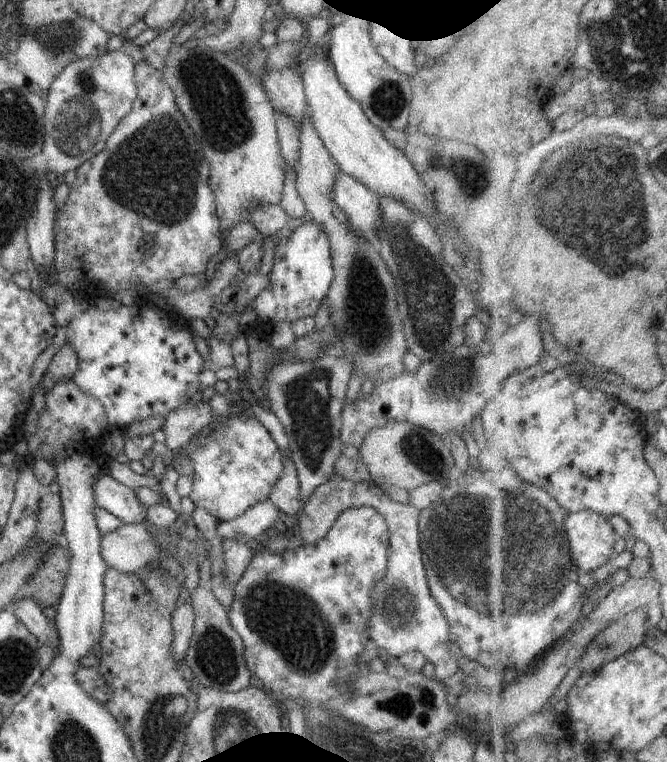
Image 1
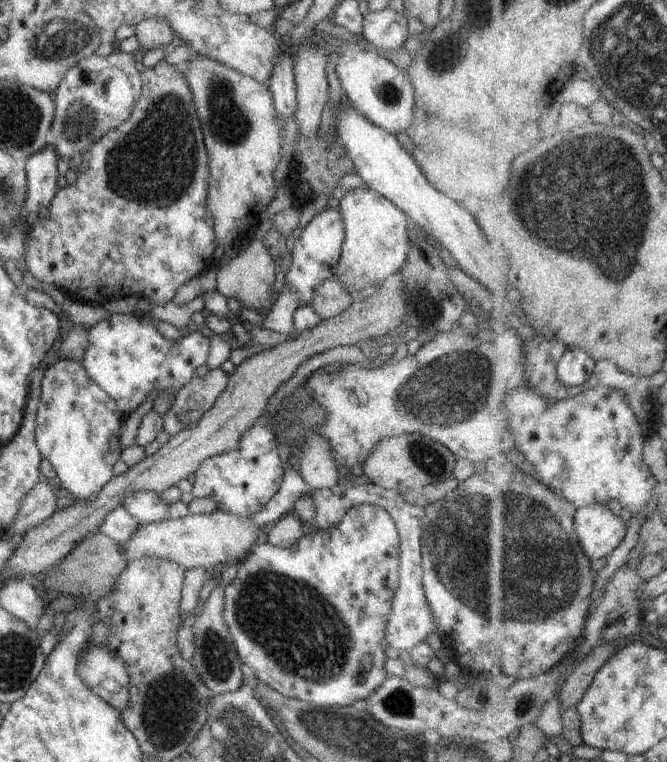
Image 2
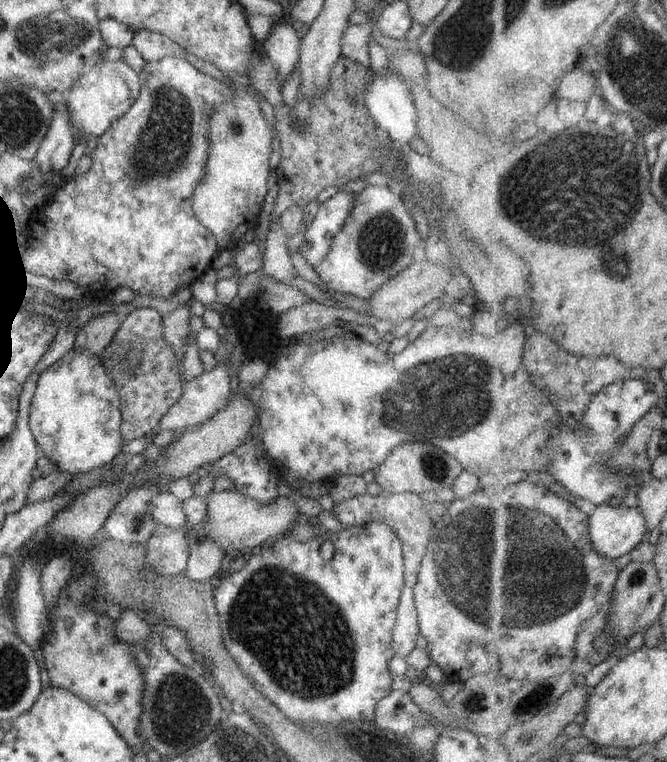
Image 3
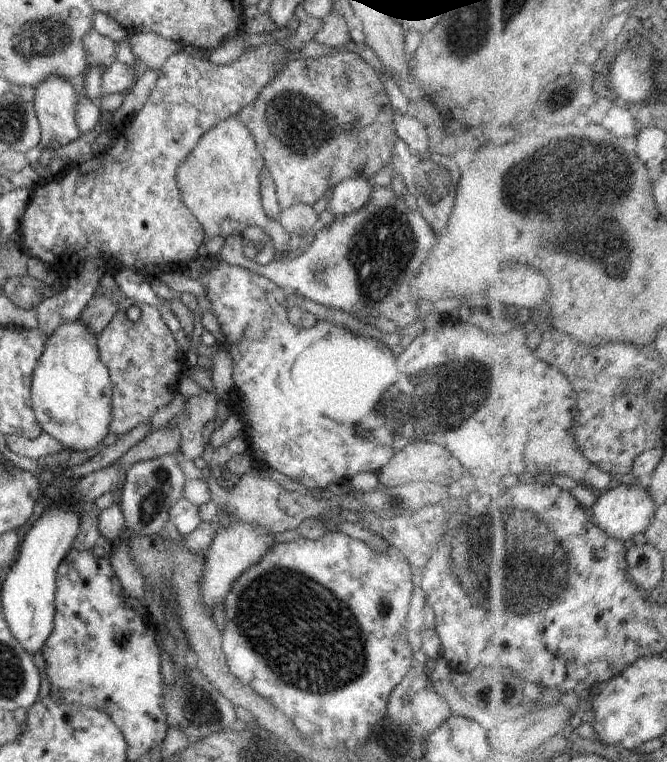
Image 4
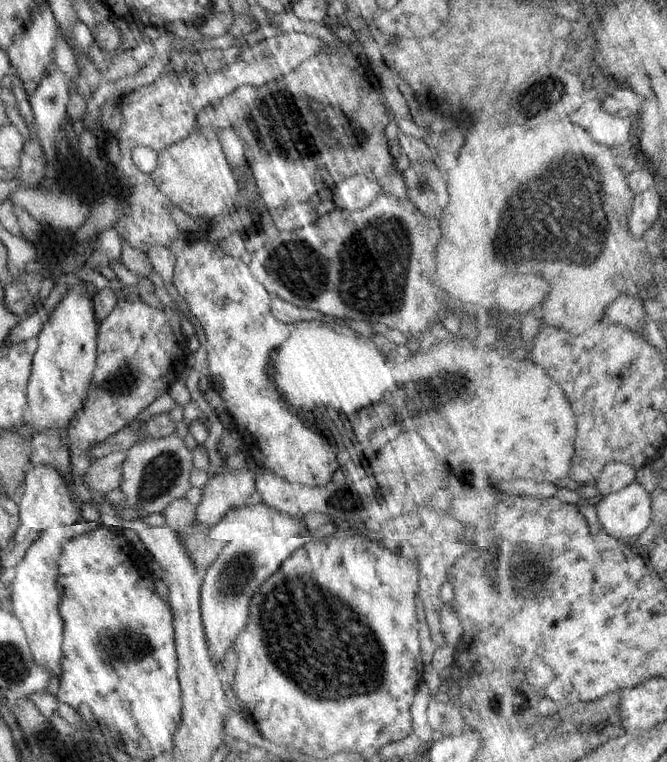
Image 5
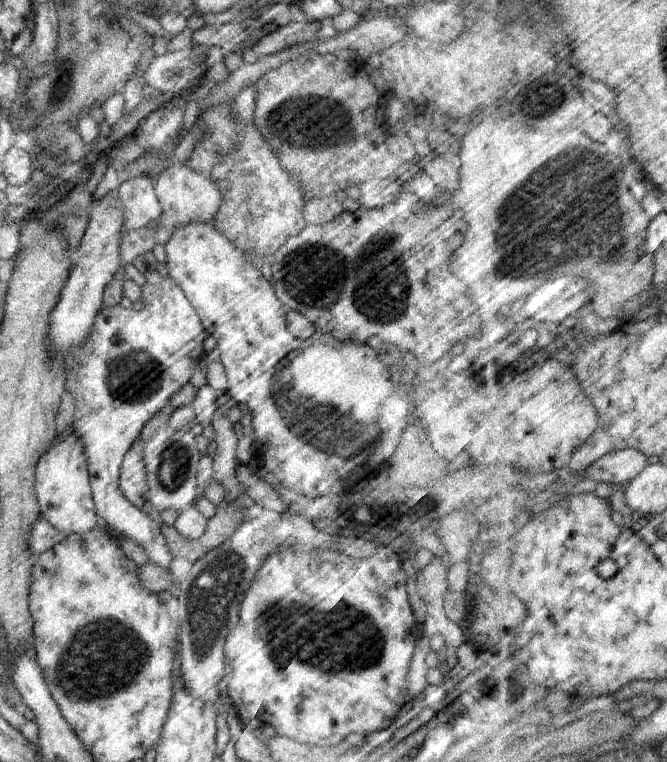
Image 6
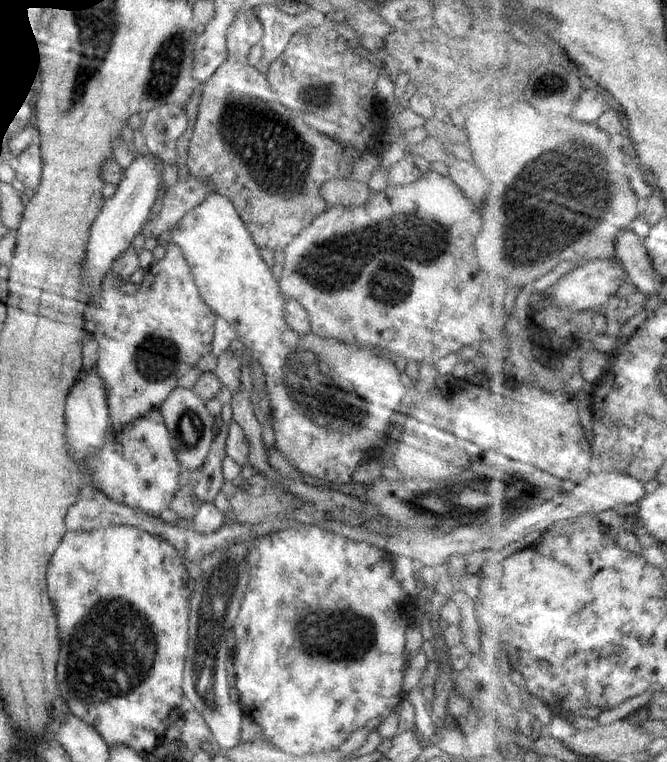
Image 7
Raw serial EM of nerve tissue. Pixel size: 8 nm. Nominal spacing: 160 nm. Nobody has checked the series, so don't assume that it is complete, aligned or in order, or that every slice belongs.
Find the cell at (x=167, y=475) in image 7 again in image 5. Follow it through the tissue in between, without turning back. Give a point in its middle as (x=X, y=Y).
(x=103, y=476)

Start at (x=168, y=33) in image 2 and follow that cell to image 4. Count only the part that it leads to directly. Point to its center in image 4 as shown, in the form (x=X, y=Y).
(x=153, y=50)

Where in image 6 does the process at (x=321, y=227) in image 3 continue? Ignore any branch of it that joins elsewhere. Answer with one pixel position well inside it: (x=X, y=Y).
(x=377, y=192)

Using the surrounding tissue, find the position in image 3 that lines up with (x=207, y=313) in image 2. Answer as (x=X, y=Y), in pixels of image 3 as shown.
(x=213, y=312)

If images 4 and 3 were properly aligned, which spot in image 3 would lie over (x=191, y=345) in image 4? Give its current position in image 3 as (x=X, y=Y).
(x=197, y=343)

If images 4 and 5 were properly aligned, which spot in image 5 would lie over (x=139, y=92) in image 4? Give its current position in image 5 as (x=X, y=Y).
(x=121, y=82)

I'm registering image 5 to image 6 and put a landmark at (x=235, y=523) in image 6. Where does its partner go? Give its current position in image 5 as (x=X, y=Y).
(x=236, y=514)

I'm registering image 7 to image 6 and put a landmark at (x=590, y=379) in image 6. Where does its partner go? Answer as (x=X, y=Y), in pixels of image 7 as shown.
(x=586, y=395)

